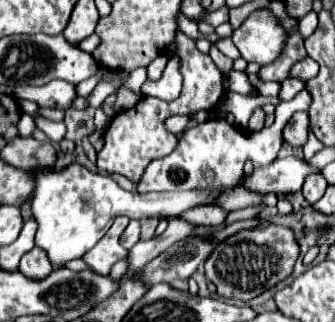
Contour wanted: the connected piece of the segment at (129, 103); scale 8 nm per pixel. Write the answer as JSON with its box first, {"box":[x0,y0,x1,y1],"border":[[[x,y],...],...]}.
{"box":[113,90,139,114],"border":[[[119,90],[117,92],[117,100],[113,104],[113,110],[115,110],[115,114],[119,114],[119,112],[125,112],[125,110],[133,108],[137,102],[139,102],[137,94],[131,94],[129,90]]]}

